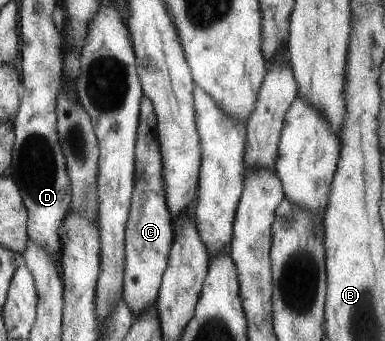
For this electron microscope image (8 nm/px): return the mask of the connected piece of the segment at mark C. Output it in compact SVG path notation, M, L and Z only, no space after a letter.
M145 96L141 97L139 122L135 130L133 192L124 230L122 276L122 297L133 318L139 316L147 306L156 306L155 298L173 238L171 214L163 198L163 166L156 141L156 122L151 101Z

